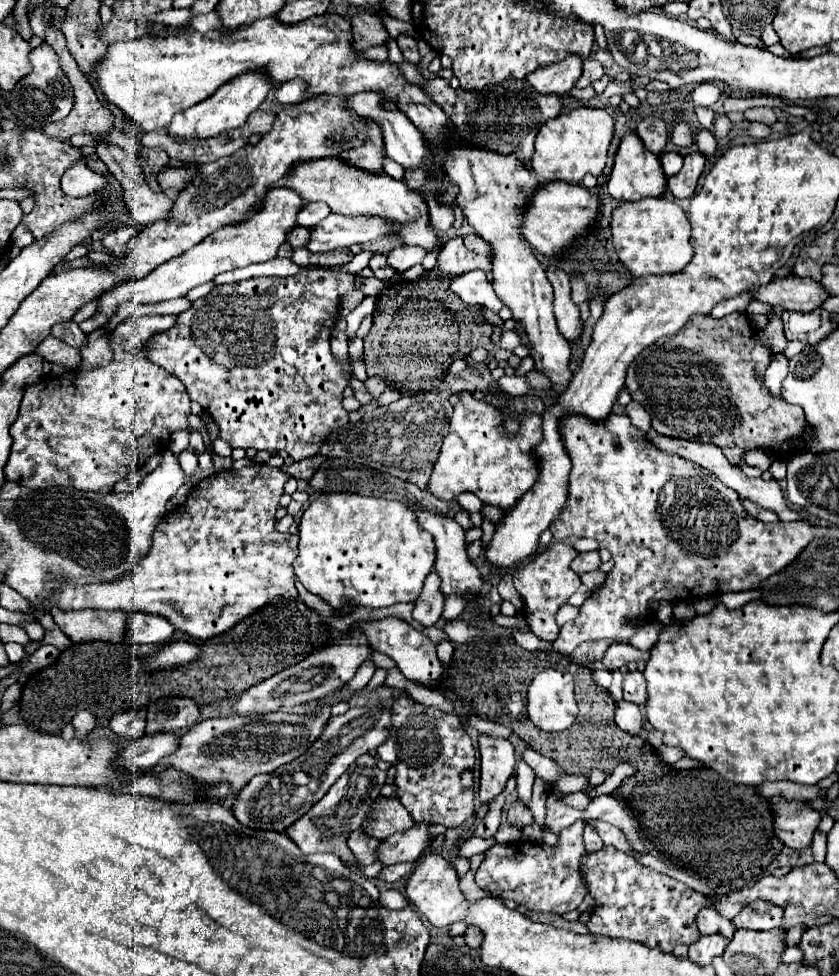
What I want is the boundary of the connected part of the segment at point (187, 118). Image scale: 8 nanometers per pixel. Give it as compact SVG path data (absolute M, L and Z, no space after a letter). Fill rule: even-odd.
M247 72L243 76L237 76L235 80L223 84L219 92L215 92L211 98L203 100L203 104L195 104L195 108L187 108L187 112L179 112L179 116L171 120L167 132L177 140L187 140L187 138L211 138L227 130L241 128L247 122L247 116L255 112L259 104L267 98L271 88L273 84L271 80L267 80L267 74L263 72Z

